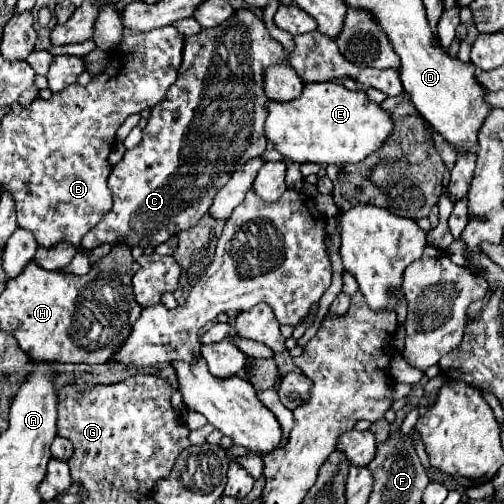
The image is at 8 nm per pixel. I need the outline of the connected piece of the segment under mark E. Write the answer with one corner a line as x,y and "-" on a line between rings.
311,82
305,84
299,98
293,102
267,102
267,120
265,120
265,138
273,142
275,150
293,162
315,162
315,164
345,164
361,162
365,156
375,152
381,142
391,132
391,118
379,104
371,102
365,92
347,90
339,82

